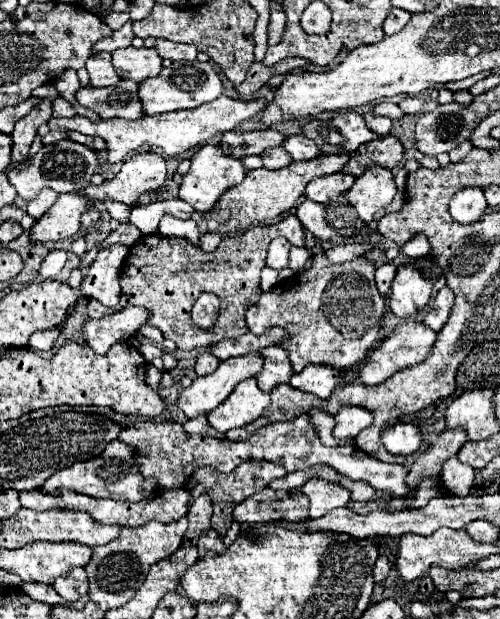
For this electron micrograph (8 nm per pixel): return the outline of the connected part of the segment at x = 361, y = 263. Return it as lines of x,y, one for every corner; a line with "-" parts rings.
318,252
312,258
312,268
300,270
294,276
278,282
278,286
274,286
270,292
262,292
256,304
252,304
252,308
246,312
248,328
256,336
262,336
274,326
284,328
290,340
282,342
280,346
288,352
294,374
304,370
308,364
328,364
338,370
360,364
378,342
380,320
384,316
384,298
374,284
374,270
374,264
364,256
344,264
332,264
324,252

